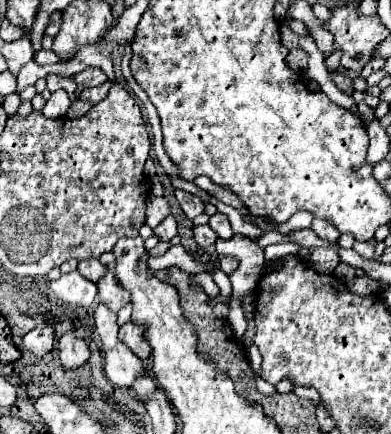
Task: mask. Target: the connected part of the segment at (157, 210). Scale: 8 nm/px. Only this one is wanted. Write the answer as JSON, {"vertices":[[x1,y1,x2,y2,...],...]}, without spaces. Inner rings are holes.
{"vertices":[[150,195,146,203,146,224,154,229,170,212,170,205,166,198]]}

